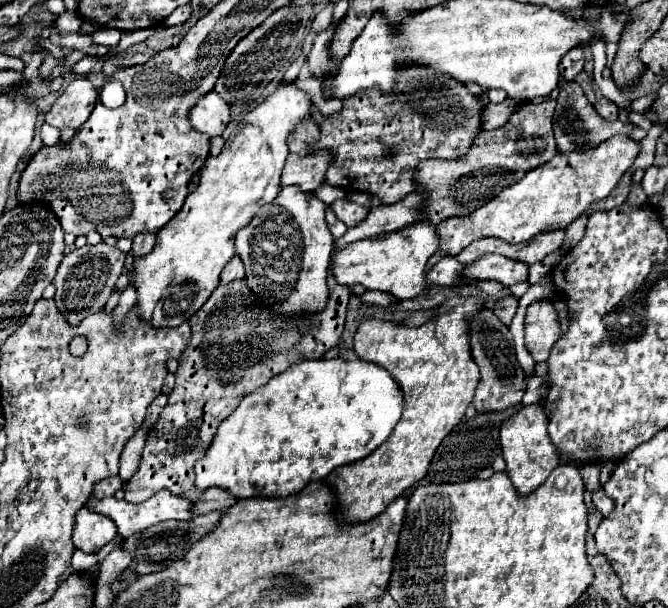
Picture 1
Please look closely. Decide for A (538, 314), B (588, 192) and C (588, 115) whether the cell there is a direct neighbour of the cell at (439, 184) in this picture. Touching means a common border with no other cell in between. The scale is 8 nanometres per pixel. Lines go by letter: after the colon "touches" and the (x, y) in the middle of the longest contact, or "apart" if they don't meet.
A: apart
B: touches (496, 195)
C: touches (553, 134)

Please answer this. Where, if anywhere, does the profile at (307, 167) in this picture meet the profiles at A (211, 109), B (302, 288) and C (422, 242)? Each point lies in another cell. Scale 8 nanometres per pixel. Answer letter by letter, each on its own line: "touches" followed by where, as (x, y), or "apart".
A: apart
B: touches (297, 186)
C: apart

